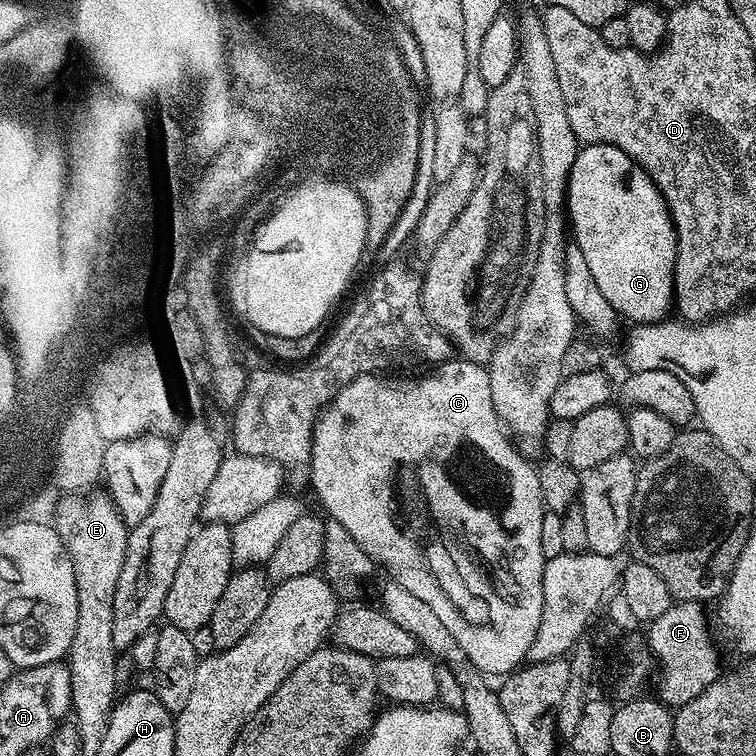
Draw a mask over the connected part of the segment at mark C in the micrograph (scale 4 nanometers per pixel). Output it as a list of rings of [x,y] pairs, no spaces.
[[[453,358],[447,360],[446,363],[439,365],[435,370],[429,371],[421,380],[395,380],[395,375],[392,374],[373,374],[370,376],[359,376],[354,378],[346,386],[342,386],[342,390],[338,390],[338,394],[334,399],[324,407],[324,411],[320,413],[316,419],[316,425],[312,431],[312,462],[310,465],[310,484],[316,490],[316,496],[324,503],[324,508],[329,512],[331,519],[335,523],[341,524],[346,530],[346,534],[350,534],[350,538],[354,542],[358,542],[358,546],[362,546],[362,550],[372,560],[373,565],[385,568],[389,572],[391,579],[395,583],[400,584],[406,590],[410,590],[410,594],[415,594],[418,598],[422,598],[422,602],[426,602],[426,606],[430,606],[430,610],[434,610],[434,615],[446,625],[446,630],[450,630],[450,634],[454,634],[455,640],[458,641],[458,646],[462,646],[462,650],[466,650],[466,658],[470,658],[470,662],[478,669],[479,672],[487,674],[489,677],[503,677],[509,672],[516,671],[525,663],[525,656],[530,650],[530,644],[534,641],[535,632],[538,630],[539,623],[542,619],[542,580],[545,558],[542,554],[542,518],[544,517],[546,507],[542,490],[539,488],[539,474],[535,467],[525,457],[521,456],[519,448],[510,439],[509,433],[501,424],[498,414],[492,405],[490,398],[490,382],[488,381],[488,370],[484,364],[475,364],[472,360],[463,358]]]

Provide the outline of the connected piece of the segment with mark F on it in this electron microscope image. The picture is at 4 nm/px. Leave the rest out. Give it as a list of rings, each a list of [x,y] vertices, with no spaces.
[[[699,600],[673,602],[666,614],[654,618],[647,625],[646,643],[658,665],[658,680],[660,676],[658,699],[673,710],[698,698],[698,694],[702,694],[702,690],[706,690],[721,671],[720,656],[708,641],[710,620],[704,617],[704,608]]]

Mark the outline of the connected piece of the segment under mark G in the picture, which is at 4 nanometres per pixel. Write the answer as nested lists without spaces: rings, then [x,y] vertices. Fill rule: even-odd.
[[[586,144],[577,151],[574,166],[570,170],[570,178],[568,179],[566,220],[570,225],[571,235],[572,232],[576,235],[573,236],[574,242],[578,246],[578,250],[582,250],[582,258],[586,258],[587,264],[590,265],[590,274],[594,274],[594,282],[598,286],[598,290],[602,290],[606,302],[610,302],[610,306],[614,306],[617,317],[624,319],[625,316],[626,319],[632,320],[633,325],[654,324],[657,320],[665,319],[673,311],[672,287],[674,286],[674,266],[676,265],[676,231],[674,230],[672,215],[668,213],[668,207],[656,183],[644,173],[643,168],[636,161],[631,160],[622,150],[618,150],[618,146]]]

